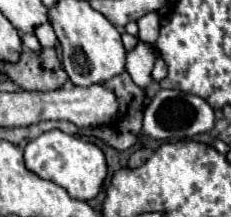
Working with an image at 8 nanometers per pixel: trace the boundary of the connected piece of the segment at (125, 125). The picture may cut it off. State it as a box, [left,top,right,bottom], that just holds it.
[38,70,146,152]

